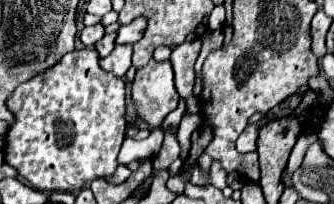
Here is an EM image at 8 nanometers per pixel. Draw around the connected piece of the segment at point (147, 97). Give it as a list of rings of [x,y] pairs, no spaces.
[[[151,58],[151,62],[147,66],[137,68],[135,80],[131,82],[131,100],[133,100],[135,116],[139,120],[147,122],[149,128],[161,126],[163,118],[179,106],[179,94],[177,94],[175,84],[173,84],[173,68],[171,68],[171,62],[169,60],[157,62],[157,60]]]

